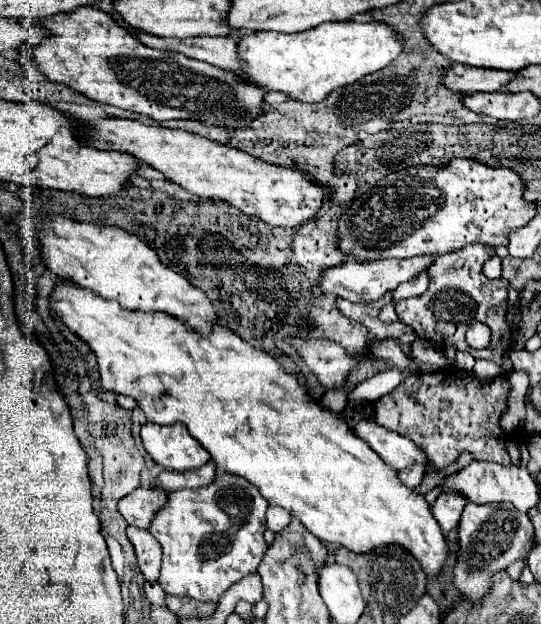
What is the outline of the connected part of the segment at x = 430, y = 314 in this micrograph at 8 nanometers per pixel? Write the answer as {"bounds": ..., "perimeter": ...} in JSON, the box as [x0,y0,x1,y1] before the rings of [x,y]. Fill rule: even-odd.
{"bounds":[396,244,512,364],"perimeter":[[[468,244],[456,252],[438,256],[428,272],[430,278],[428,290],[422,296],[396,302],[396,314],[400,322],[408,324],[420,338],[430,340],[438,348],[454,346],[456,350],[472,352],[474,358],[494,360],[496,364],[502,364],[502,358],[512,342],[512,330],[506,322],[510,284],[504,278],[490,280],[482,274],[482,264],[492,256],[494,256],[494,248],[484,248],[482,244]],[[474,320],[488,324],[492,330],[492,342],[484,350],[472,350],[464,340],[466,328]]]}

